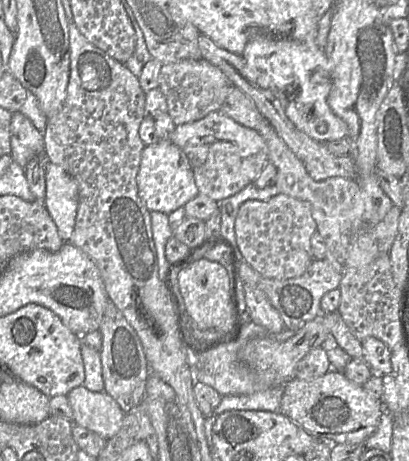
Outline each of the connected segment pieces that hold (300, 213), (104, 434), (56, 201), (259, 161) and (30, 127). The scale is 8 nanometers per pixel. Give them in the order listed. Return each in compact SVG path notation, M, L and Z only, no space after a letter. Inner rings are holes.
M280 193L269 200L247 200L237 212L236 242L246 263L266 278L285 280L301 276L314 260L311 237L317 231L311 205Z
M81 385L72 389L67 399L73 411L73 425L93 431L105 440L121 428L125 413L104 391L92 392Z
M46 165L44 206L57 226L59 236L68 242L72 236L78 209L76 181L59 165Z
M220 110L199 120L176 125L170 140L187 156L199 194L217 202L253 183L268 161L268 148L263 137Z
M20 111L12 113L10 146L13 161L24 168L34 157L45 154L43 132L39 131Z

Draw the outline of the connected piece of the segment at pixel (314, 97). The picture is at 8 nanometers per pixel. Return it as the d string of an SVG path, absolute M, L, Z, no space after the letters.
M257 35L249 40L241 56L245 61L245 73L253 83L270 91L288 91L285 114L309 137L328 142L349 135L347 124L328 104L332 87L331 65L324 49L316 44L315 39L297 41Z

